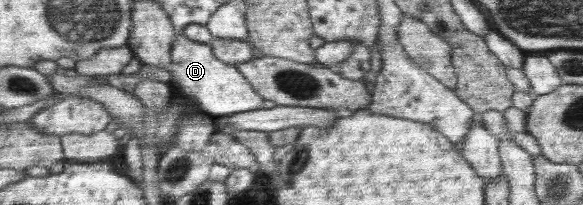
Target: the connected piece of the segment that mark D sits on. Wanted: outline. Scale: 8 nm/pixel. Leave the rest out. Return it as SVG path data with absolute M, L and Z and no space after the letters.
M179 34L174 37L170 54L168 71L172 72L173 87L180 88L193 98L202 112L215 117L262 108L265 99L254 94L252 85L234 65L218 60L210 44L199 43Z

